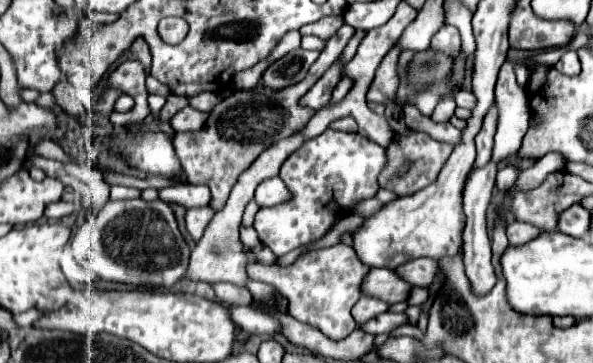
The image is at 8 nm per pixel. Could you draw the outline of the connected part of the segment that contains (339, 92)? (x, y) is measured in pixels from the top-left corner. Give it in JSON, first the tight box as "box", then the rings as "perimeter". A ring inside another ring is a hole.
{"box":[328,78,352,106],"perimeter":[[[342,78],[342,82],[338,82],[338,86],[334,88],[334,94],[332,94],[328,106],[336,106],[336,104],[340,104],[340,102],[344,100],[344,96],[348,94],[350,86],[352,86],[352,80],[350,80],[350,78]]]}

